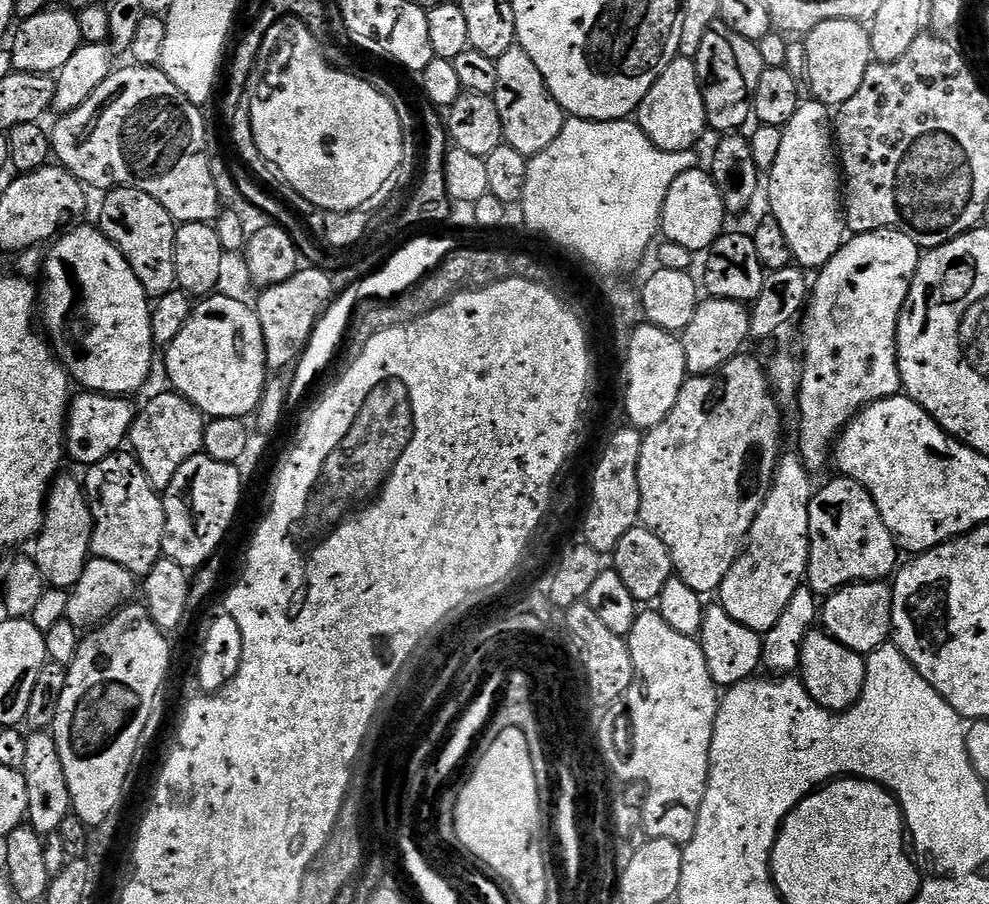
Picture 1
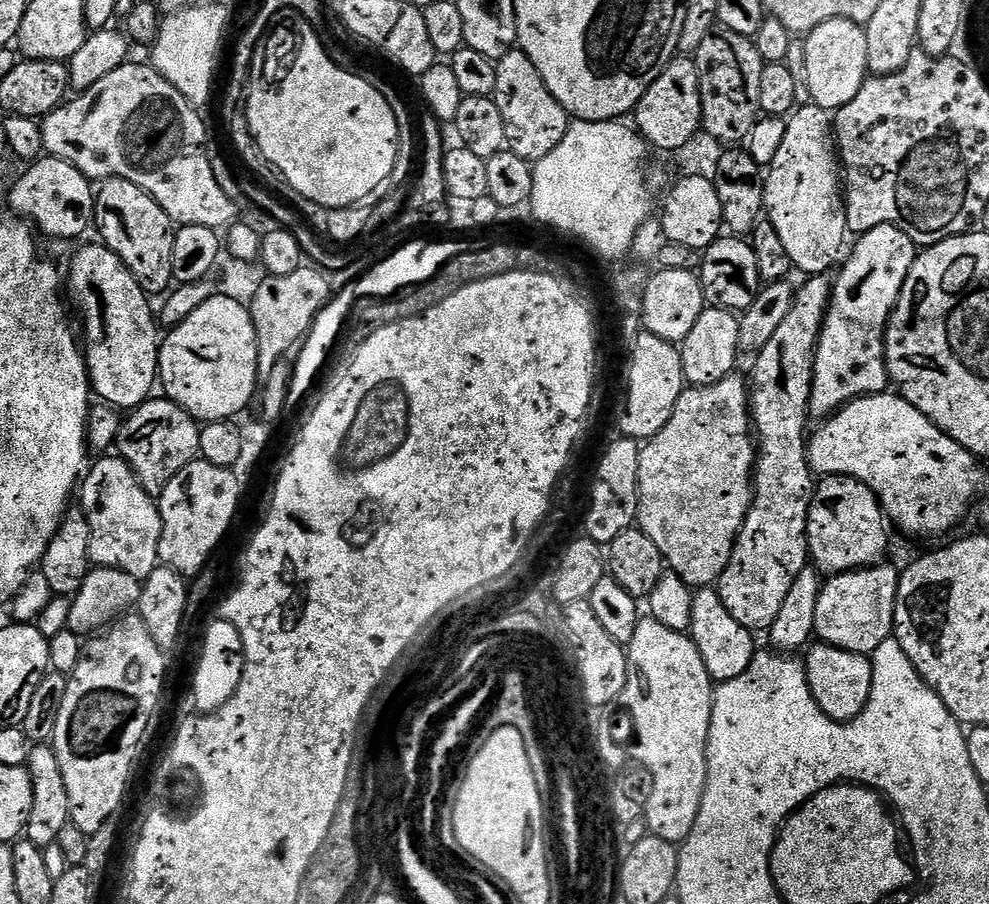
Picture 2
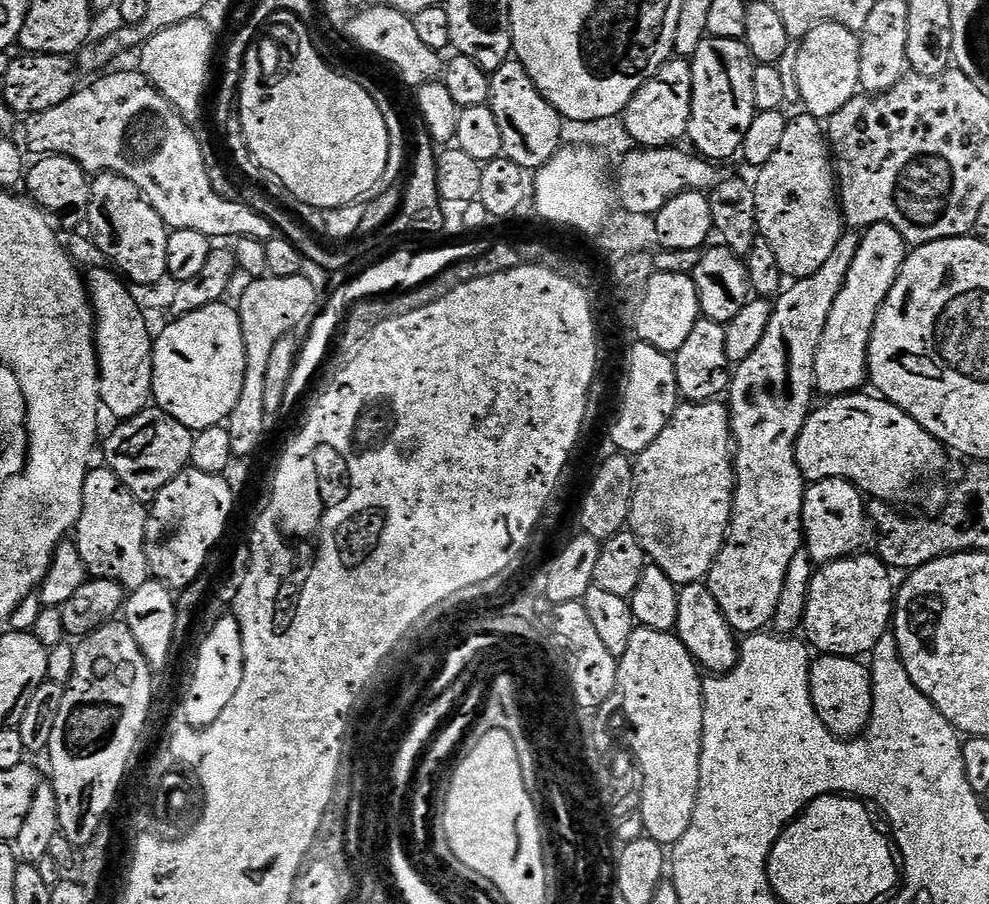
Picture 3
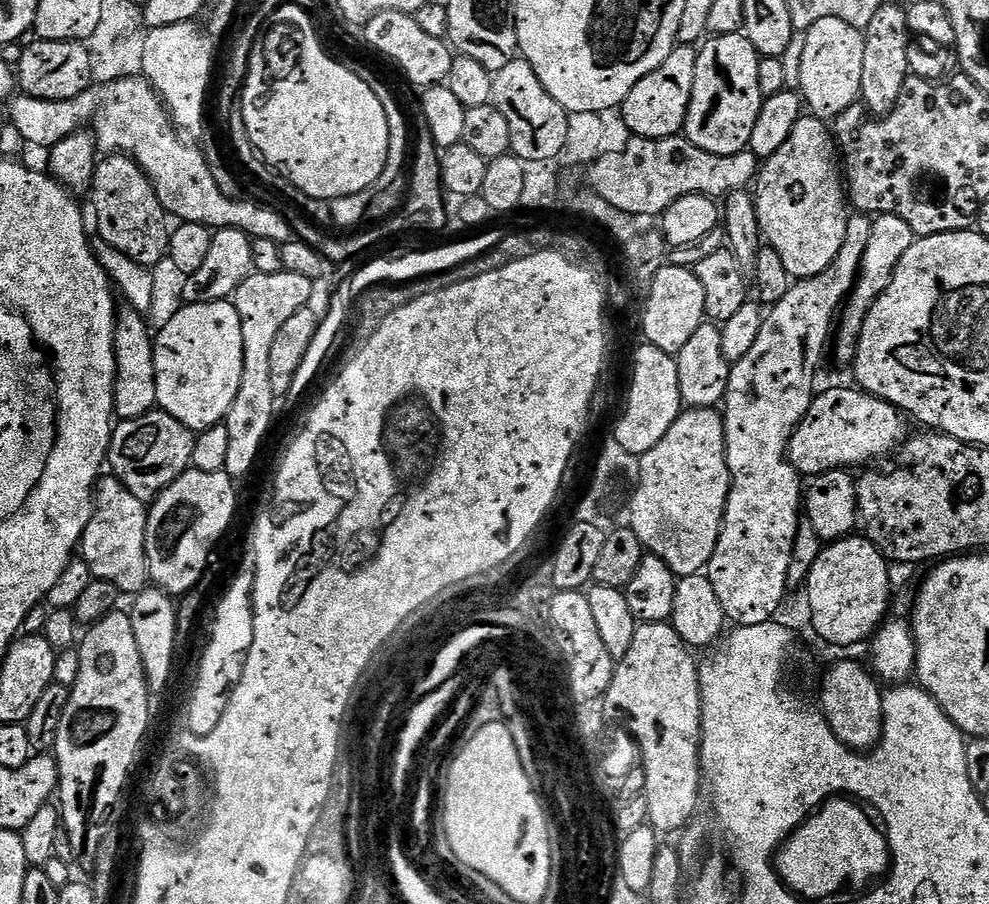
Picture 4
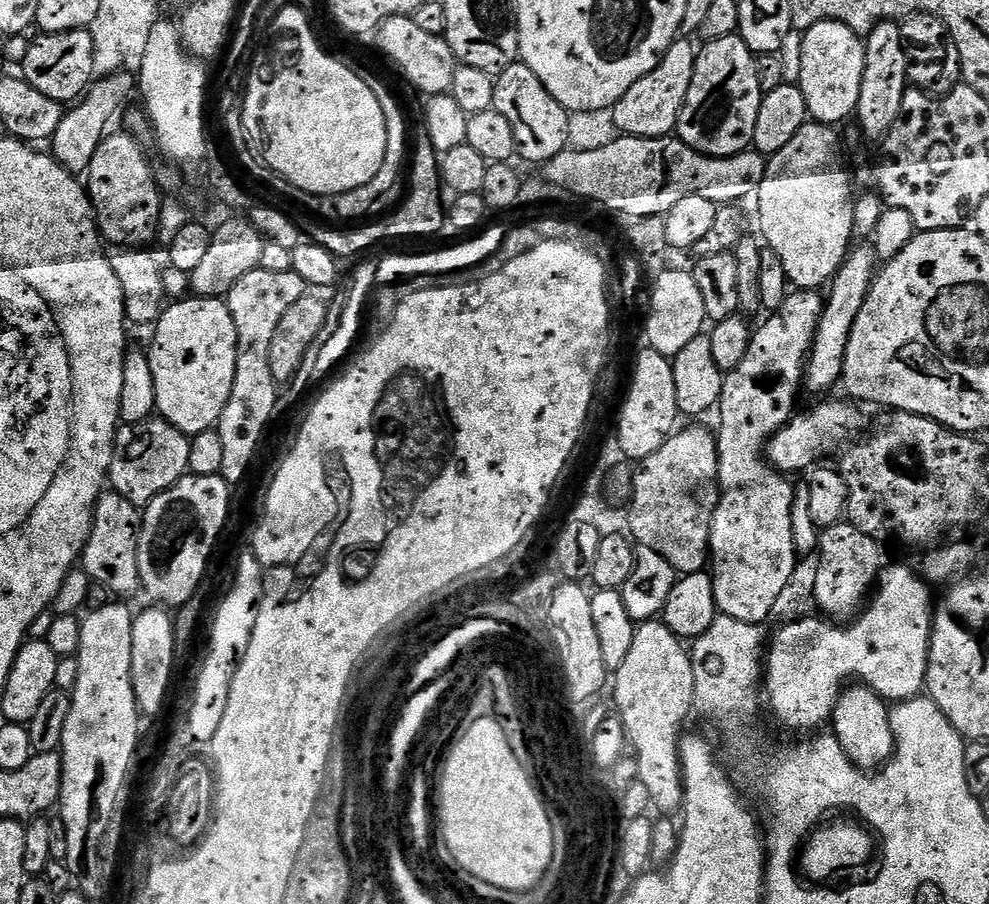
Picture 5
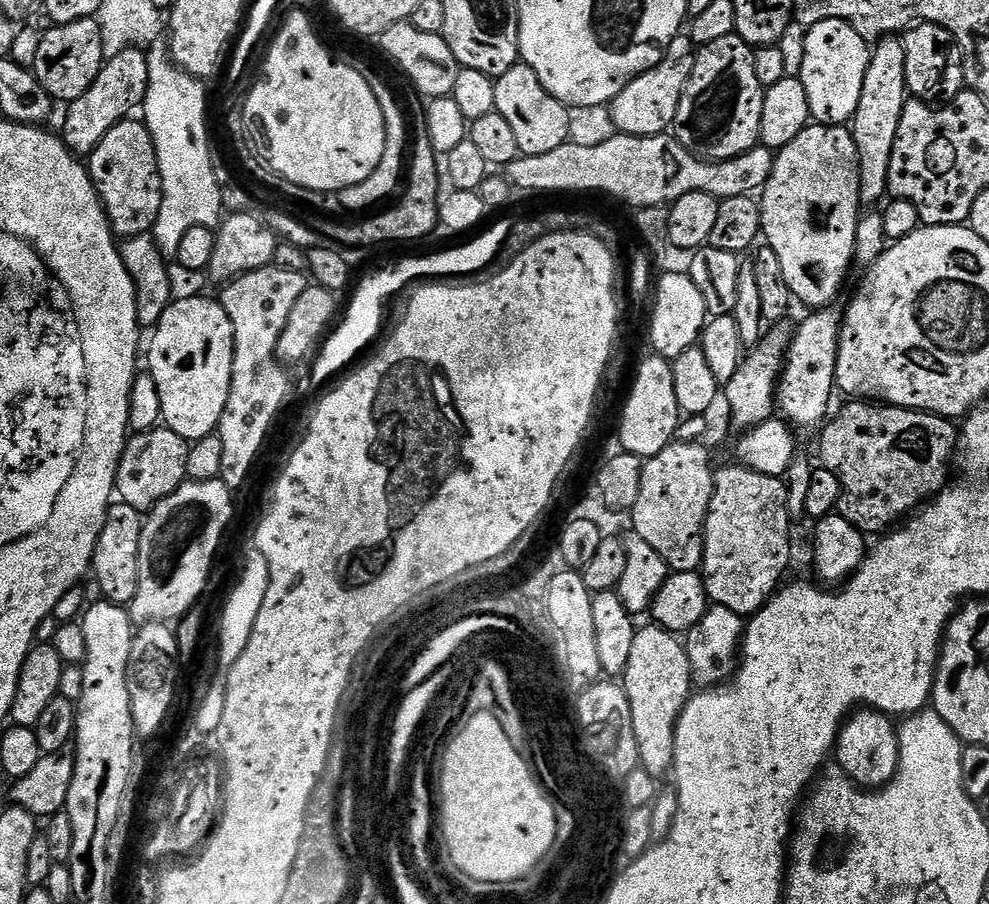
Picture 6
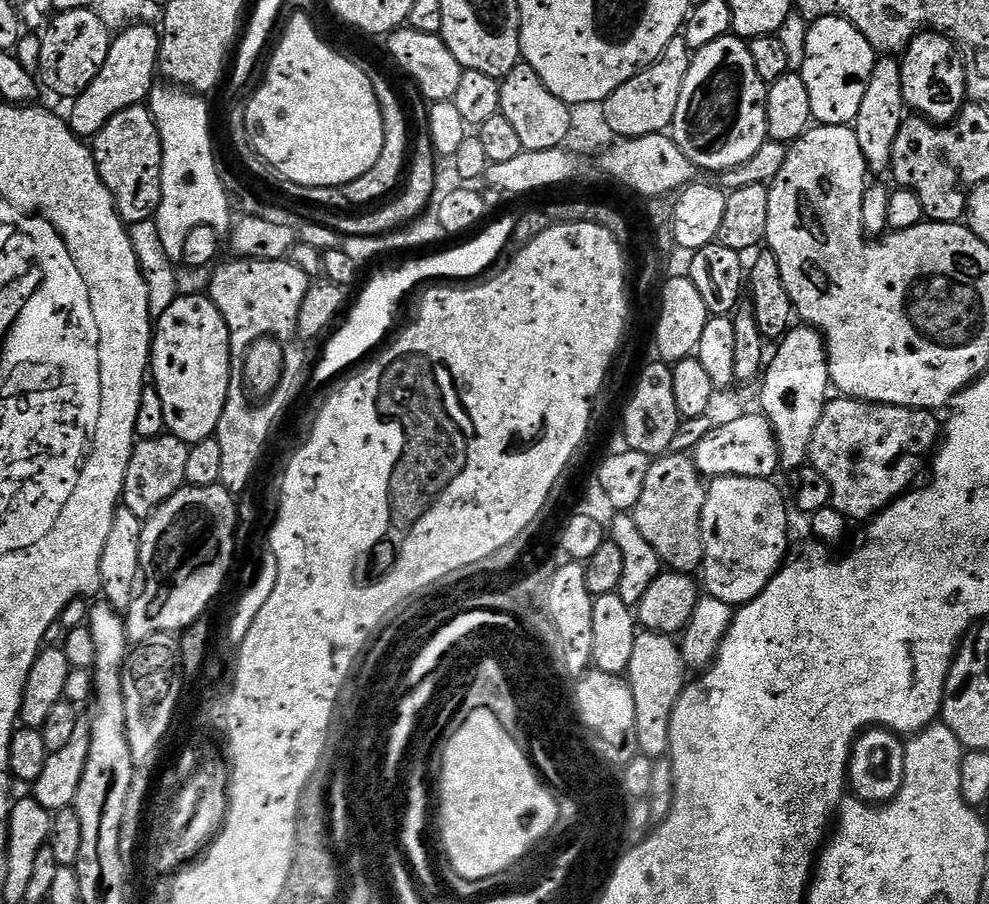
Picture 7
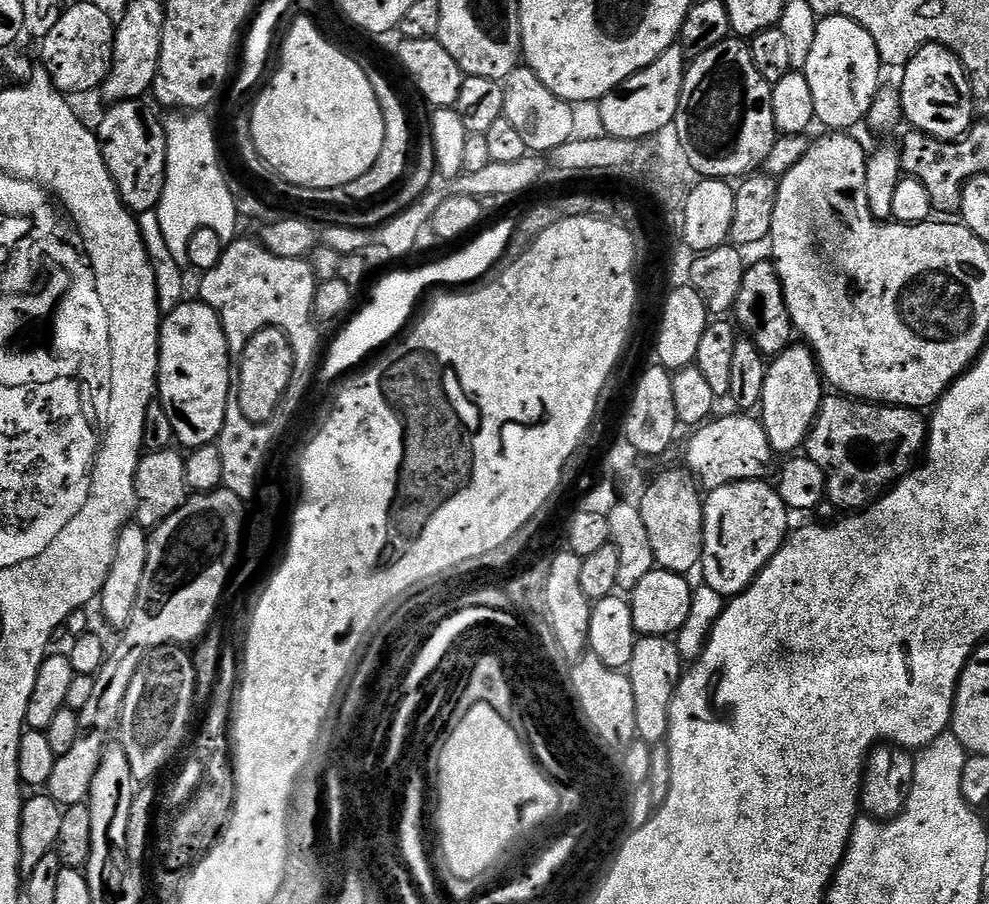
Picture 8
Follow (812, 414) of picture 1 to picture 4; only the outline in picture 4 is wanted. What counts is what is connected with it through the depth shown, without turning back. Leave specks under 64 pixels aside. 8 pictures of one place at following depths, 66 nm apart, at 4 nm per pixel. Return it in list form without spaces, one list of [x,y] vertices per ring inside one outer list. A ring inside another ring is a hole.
[[[877,215],[873,219],[872,225],[874,234],[870,234],[870,246],[866,246],[866,254],[860,263],[860,274],[839,313],[838,327],[834,332],[836,356],[845,366],[851,365],[855,361],[856,343],[860,340],[862,326],[866,322],[868,311],[874,306],[876,299],[888,289],[898,262],[902,262],[906,250],[910,250],[910,246],[918,238],[916,233],[910,230],[910,226],[906,226],[906,222],[902,222],[900,216]]]

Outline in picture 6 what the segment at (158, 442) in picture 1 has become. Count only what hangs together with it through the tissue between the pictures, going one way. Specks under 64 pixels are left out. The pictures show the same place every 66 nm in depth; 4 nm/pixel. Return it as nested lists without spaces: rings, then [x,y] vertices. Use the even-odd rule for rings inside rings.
[[[157,426],[149,432],[129,435],[116,475],[116,492],[119,499],[144,514],[155,508],[158,502],[177,492],[186,480],[189,447],[189,441],[174,434],[174,430],[166,426]]]

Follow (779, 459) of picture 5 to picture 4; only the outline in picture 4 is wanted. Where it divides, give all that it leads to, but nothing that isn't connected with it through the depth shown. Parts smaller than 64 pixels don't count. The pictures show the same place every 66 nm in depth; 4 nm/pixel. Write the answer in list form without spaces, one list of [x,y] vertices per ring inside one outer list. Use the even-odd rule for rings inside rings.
[[[851,387],[828,388],[821,396],[819,393],[796,428],[788,443],[787,458],[801,477],[815,478],[824,472],[848,470],[853,467],[851,464],[868,466],[871,460],[888,456],[892,451],[893,455],[903,445],[905,417],[900,409],[859,387]]]

